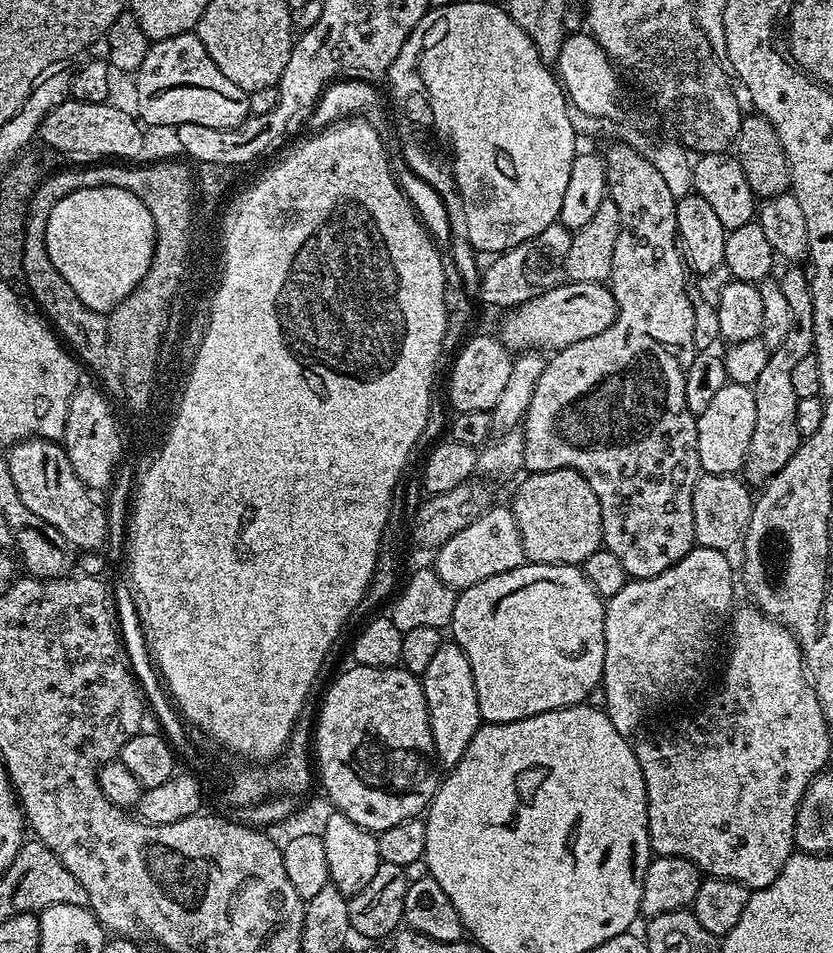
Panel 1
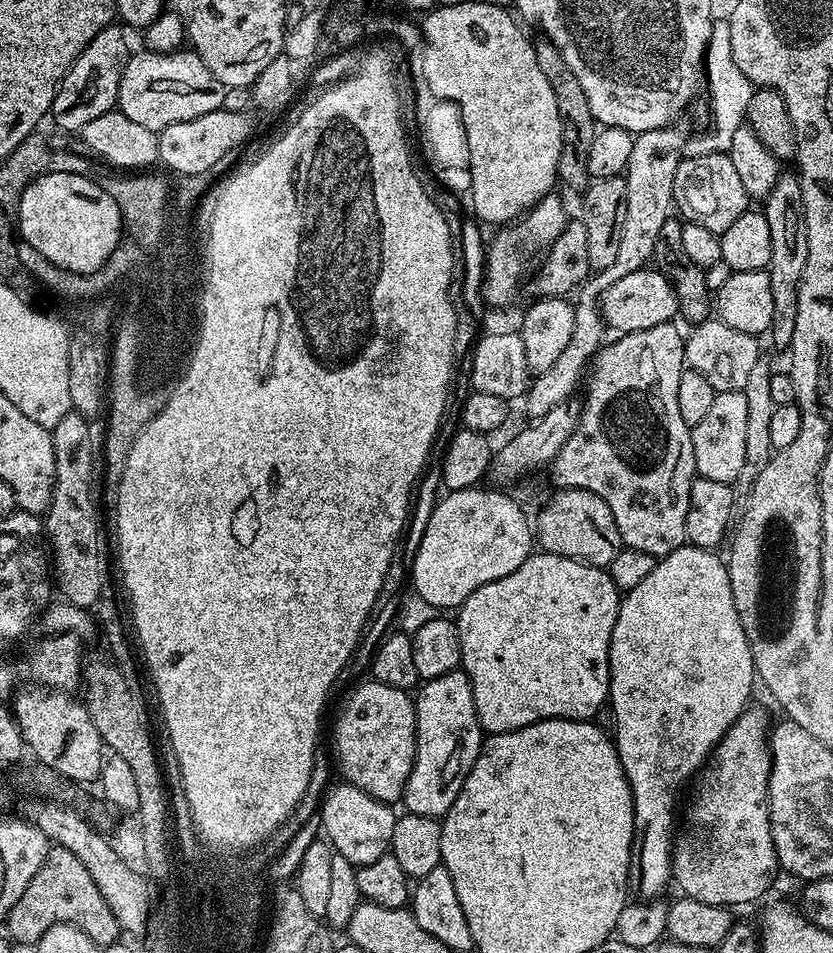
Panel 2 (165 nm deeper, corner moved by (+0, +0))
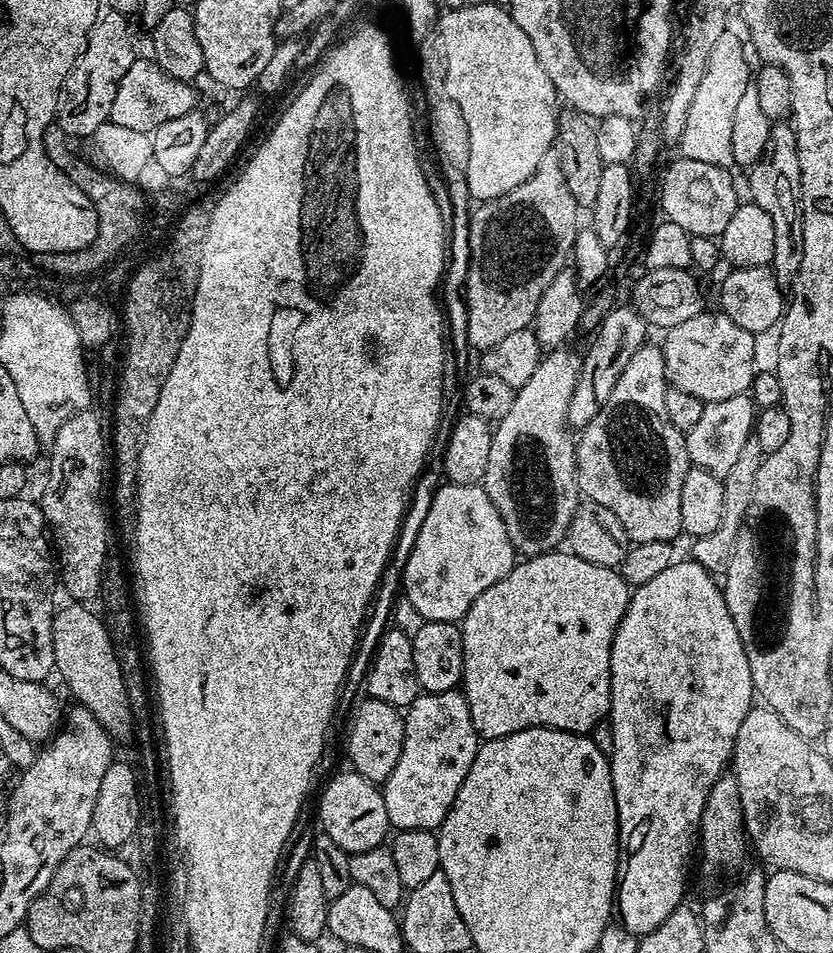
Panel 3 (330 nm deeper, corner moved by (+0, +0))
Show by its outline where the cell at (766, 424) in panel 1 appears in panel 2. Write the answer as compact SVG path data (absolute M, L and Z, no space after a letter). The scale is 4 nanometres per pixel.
M782 174L776 180L774 190L766 198L762 211L770 222L770 262L766 269L770 278L770 290L774 294L774 318L770 337L778 347L791 349L794 338L794 322L798 318L798 290L802 270L806 270L808 239L806 238L806 214L802 202L802 186L795 175Z

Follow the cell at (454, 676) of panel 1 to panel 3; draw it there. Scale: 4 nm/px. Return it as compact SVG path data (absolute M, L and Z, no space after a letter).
M463 691L424 692L417 696L414 703L408 705L404 716L404 753L398 758L398 766L394 766L390 778L382 785L389 825L396 830L439 829L458 794L458 786L462 786L474 762L477 747L476 727L472 725L470 706Z

